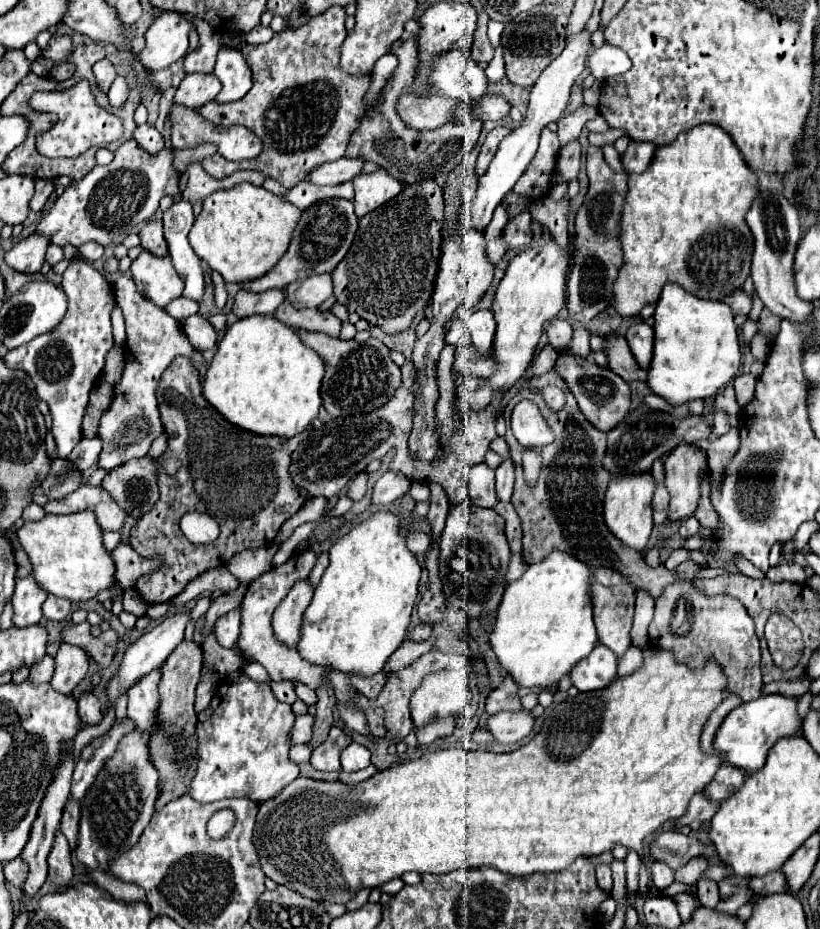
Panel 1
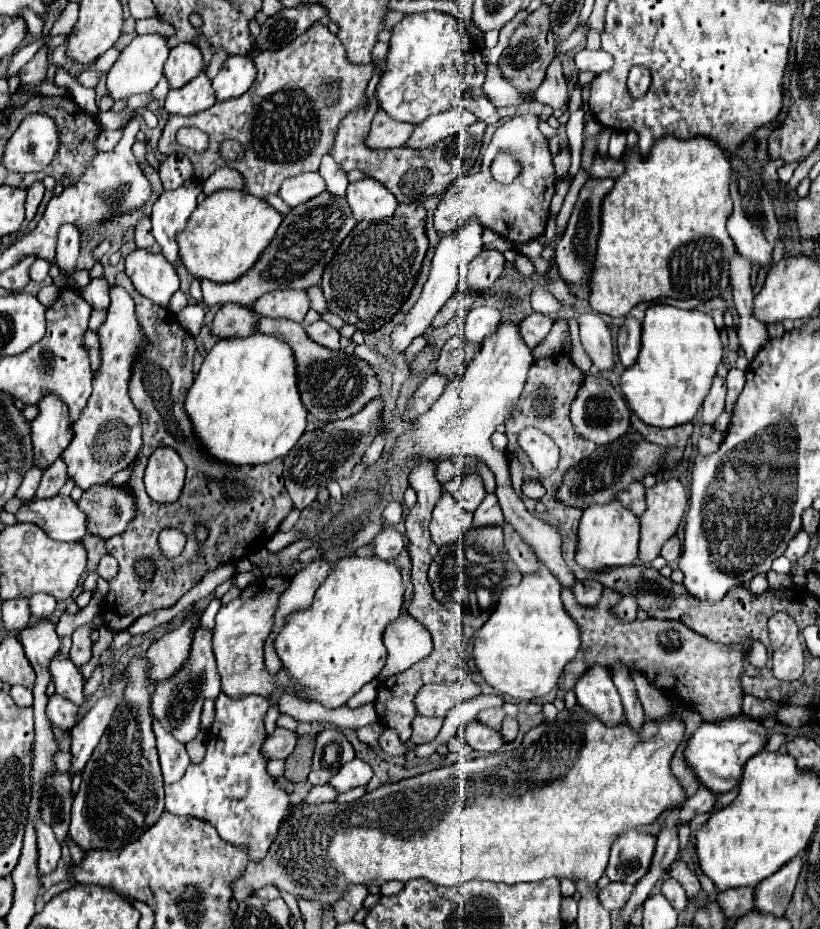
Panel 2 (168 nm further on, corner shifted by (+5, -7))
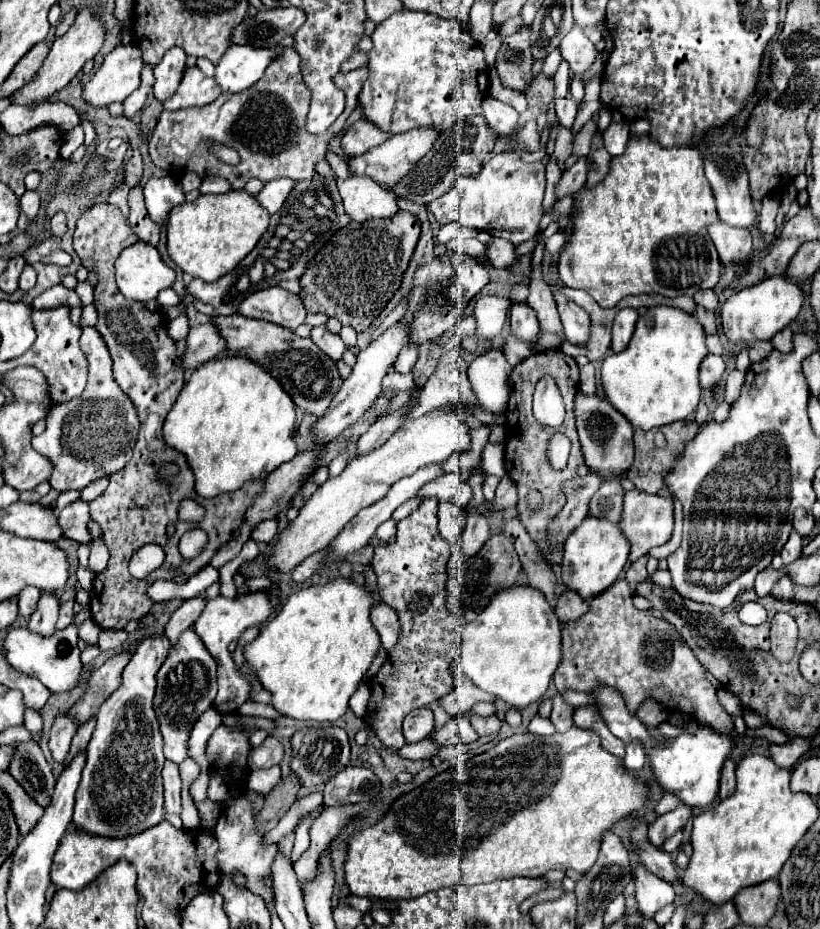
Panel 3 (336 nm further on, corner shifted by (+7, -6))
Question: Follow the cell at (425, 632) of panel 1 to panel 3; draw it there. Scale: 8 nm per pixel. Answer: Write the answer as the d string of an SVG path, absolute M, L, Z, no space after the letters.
M375 604L371 610L371 624L389 652L395 646L395 640L399 640L399 620L395 620L395 610L387 608L387 604Z

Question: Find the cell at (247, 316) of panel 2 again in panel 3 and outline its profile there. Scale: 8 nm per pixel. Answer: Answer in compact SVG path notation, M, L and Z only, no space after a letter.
M211 322L193 326L187 336L187 348L179 358L179 366L183 370L197 368L219 356L219 352L223 352L223 340L219 340L219 334L211 328Z

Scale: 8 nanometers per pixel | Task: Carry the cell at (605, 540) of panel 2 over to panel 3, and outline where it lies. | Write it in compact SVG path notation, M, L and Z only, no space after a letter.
M587 516L583 524L567 538L567 544L563 548L563 568L561 568L561 580L567 590L577 592L583 600L591 600L605 592L623 572L629 556L629 544L623 532L619 532L619 526L609 520L595 520Z

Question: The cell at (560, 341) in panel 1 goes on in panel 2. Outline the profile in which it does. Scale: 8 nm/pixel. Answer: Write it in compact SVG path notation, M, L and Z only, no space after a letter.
M531 313L529 317L525 317L521 321L521 335L525 337L525 343L533 349L537 347L551 331L553 327L553 319L547 317L547 315L541 315L541 313Z

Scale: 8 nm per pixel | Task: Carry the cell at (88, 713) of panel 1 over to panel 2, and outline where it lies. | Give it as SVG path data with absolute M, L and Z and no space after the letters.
M59 653L51 661L51 677L55 681L57 693L65 699L73 701L75 705L85 703L85 691L83 691L83 675L73 665L69 657L61 657Z

